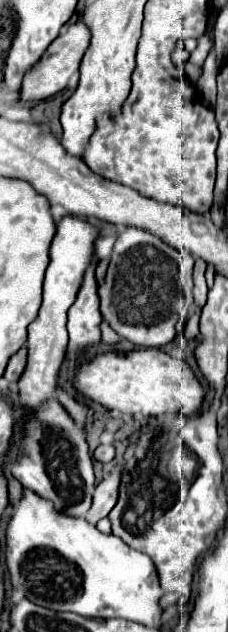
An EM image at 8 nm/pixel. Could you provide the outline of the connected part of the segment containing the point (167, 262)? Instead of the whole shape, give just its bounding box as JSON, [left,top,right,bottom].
[97,227,195,347]

